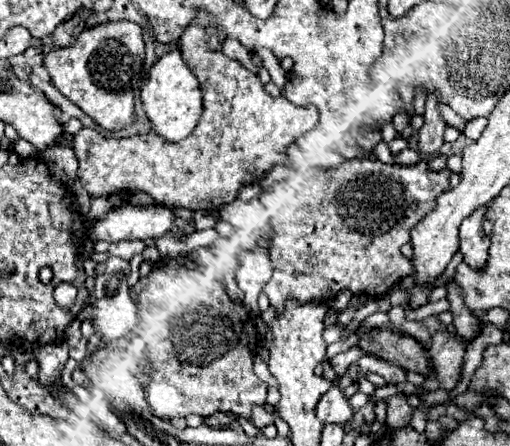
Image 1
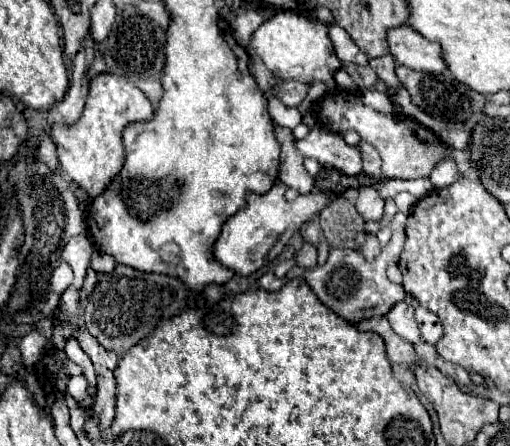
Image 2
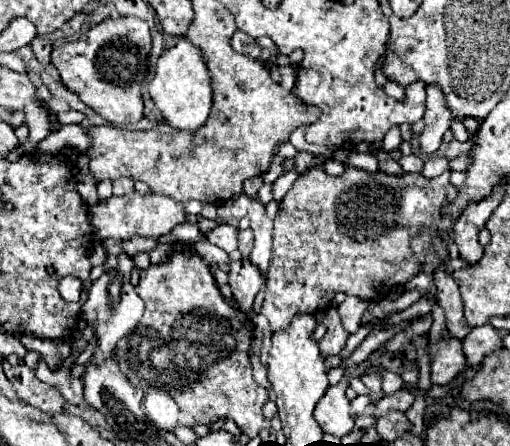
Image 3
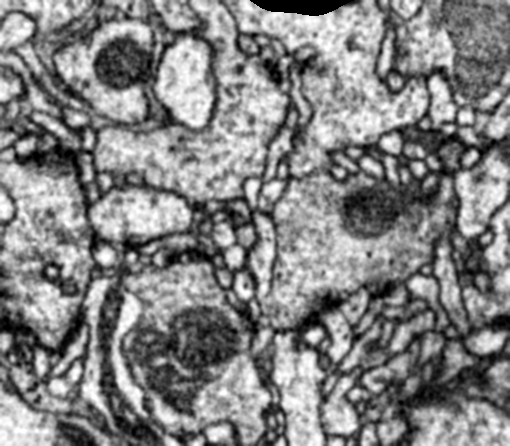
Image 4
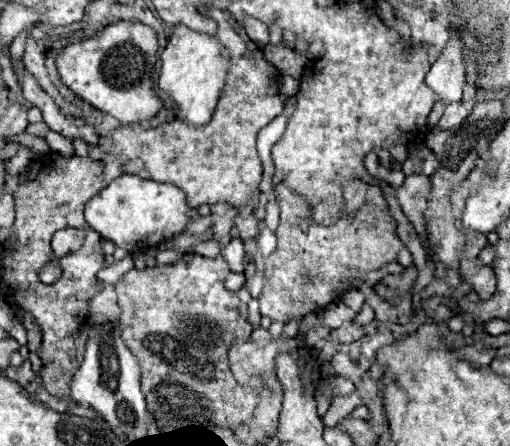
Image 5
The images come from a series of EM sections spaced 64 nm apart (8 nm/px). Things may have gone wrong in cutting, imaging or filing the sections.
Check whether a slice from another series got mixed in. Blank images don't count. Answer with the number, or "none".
2

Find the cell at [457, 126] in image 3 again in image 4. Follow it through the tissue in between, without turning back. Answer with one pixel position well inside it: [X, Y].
[466, 134]

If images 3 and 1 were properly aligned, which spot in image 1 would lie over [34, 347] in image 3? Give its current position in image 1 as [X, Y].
[29, 353]

